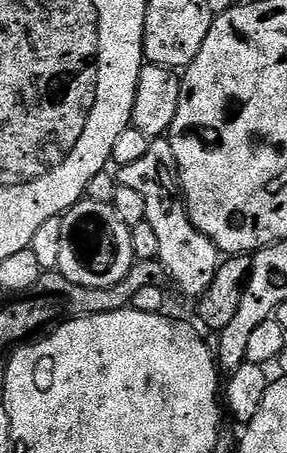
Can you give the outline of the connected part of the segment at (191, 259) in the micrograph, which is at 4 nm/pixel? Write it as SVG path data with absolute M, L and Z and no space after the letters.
M152 139L149 150L145 150L138 162L118 169L117 180L119 184L129 186L137 190L137 194L141 194L141 199L145 202L145 220L157 234L158 261L166 268L170 283L175 283L187 296L202 296L217 274L221 253L219 247L202 236L187 217L187 205L181 199L179 167L177 158L173 158L170 139Z

